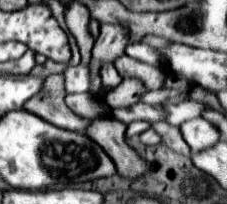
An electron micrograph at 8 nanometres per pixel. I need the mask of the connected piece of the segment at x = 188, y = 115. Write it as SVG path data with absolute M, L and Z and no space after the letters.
M188 99L188 101L182 101L182 103L174 105L174 107L168 107L168 119L166 119L166 121L168 121L170 125L182 125L182 123L188 121L188 119L200 117L204 109L208 109L206 103Z

